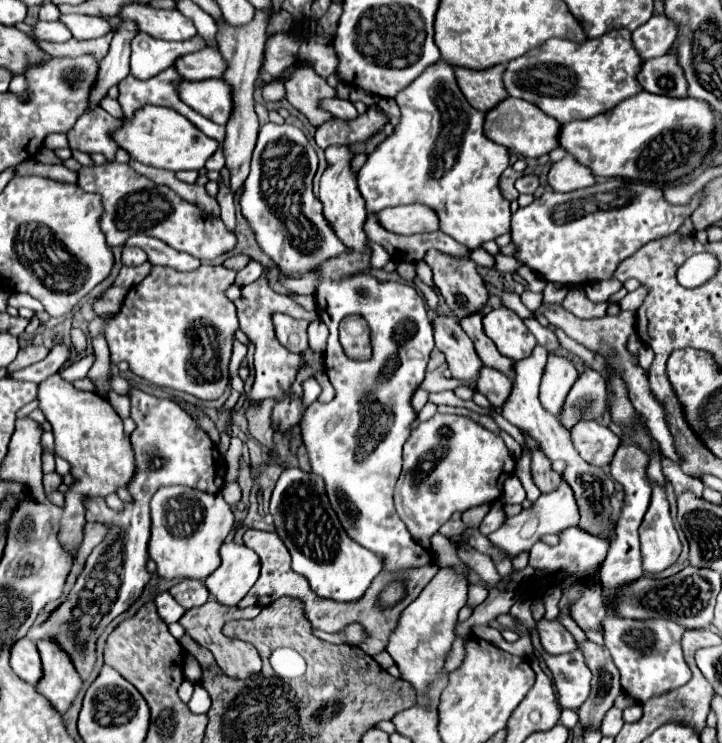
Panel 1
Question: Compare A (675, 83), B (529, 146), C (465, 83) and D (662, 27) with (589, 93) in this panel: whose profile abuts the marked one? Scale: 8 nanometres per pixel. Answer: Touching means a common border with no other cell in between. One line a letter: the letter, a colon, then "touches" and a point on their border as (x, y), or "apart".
A: touches (637, 78)
B: touches (537, 107)
C: touches (502, 82)
D: touches (634, 47)

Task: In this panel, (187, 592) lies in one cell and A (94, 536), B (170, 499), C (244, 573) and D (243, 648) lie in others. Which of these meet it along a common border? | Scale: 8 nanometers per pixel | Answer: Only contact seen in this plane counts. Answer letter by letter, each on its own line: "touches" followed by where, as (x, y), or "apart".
A: apart
B: touches (190, 577)
C: touches (206, 589)
D: touches (199, 605)

